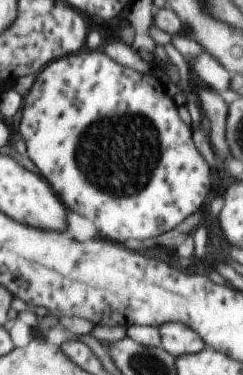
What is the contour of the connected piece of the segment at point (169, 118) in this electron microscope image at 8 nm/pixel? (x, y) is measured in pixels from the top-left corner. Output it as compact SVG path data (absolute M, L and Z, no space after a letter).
M92 50L90 53L71 54L51 62L36 75L33 88L24 99L22 121L20 121L18 133L24 139L28 157L34 162L40 174L52 185L52 190L59 193L60 199L64 199L64 203L68 203L68 207L74 212L95 224L98 235L102 239L116 239L118 243L136 239L136 241L144 243L146 239L158 237L158 235L174 229L188 215L192 215L202 208L206 193L212 191L212 169L206 163L206 159L202 157L202 153L196 149L196 145L192 141L192 129L190 129L190 125L182 123L182 119L178 115L178 107L166 95L166 89L160 87L160 83L158 83L158 91L156 91L146 81L142 81L140 73L116 63L105 52Z

